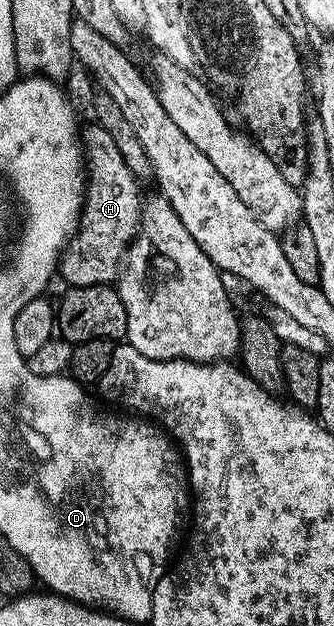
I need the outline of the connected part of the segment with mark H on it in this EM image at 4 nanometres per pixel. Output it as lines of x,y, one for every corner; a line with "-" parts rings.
90,124
87,130
85,127
84,162
88,167
88,189
84,194
80,225
62,251
57,269
70,288
117,283
126,251
139,233
142,220
144,198
138,195
140,183
128,172
128,164
124,164
124,156
120,156
112,135
97,124

